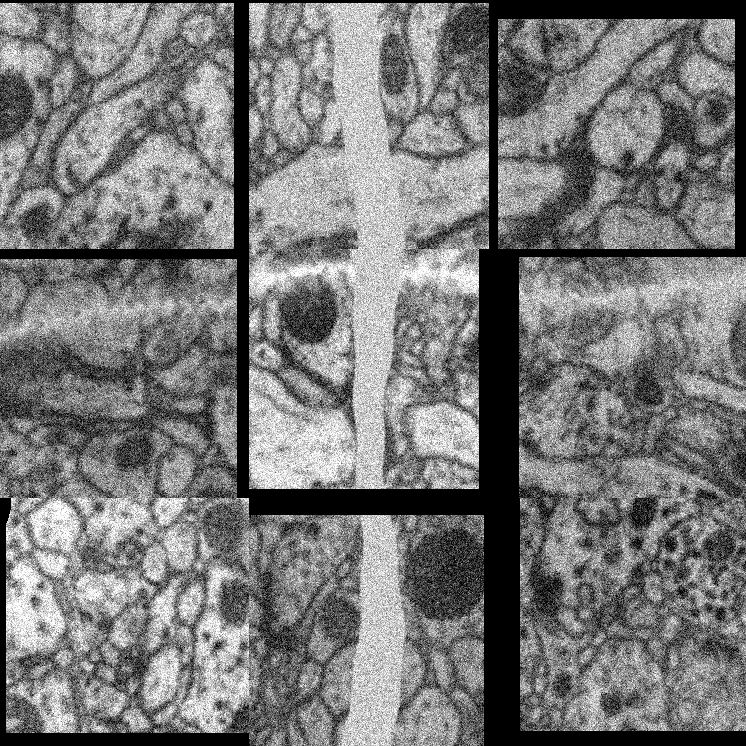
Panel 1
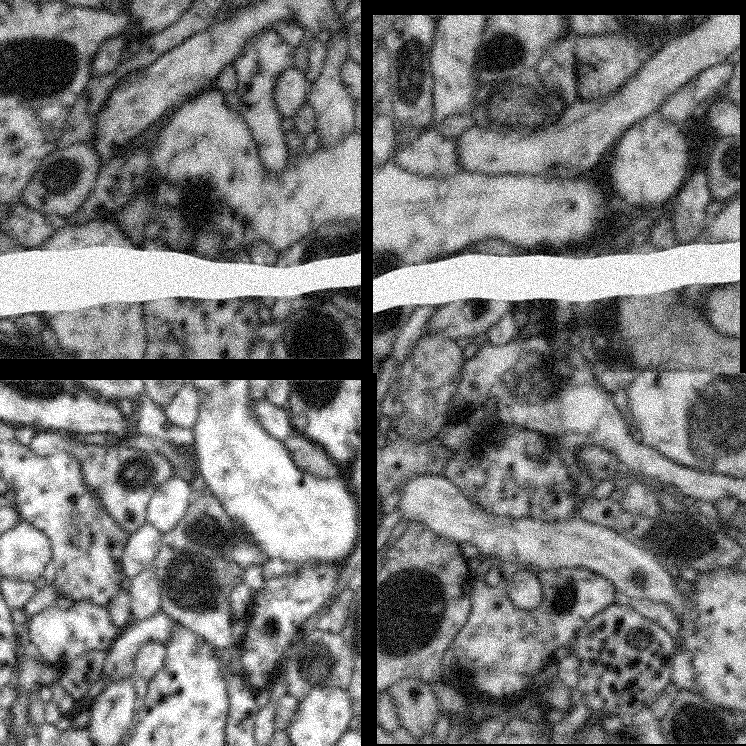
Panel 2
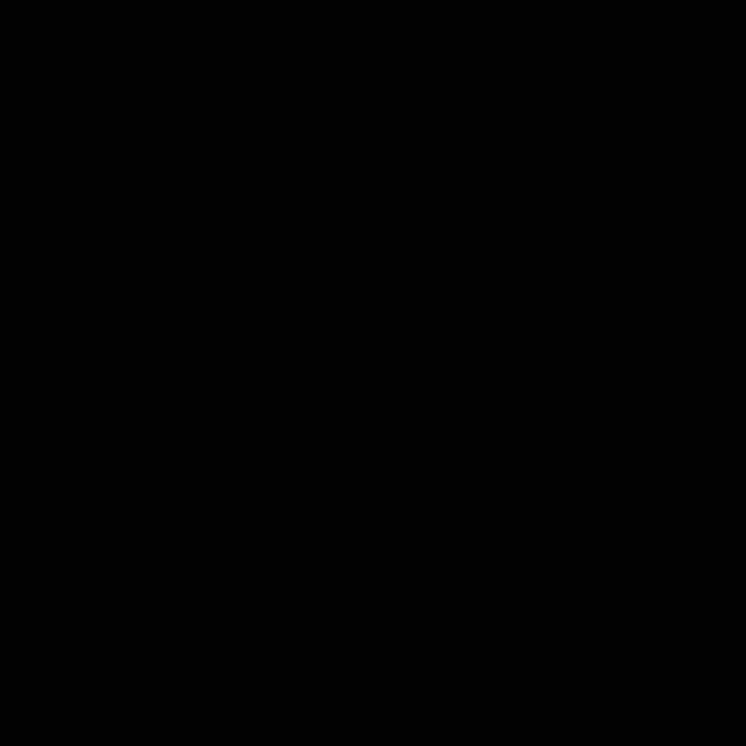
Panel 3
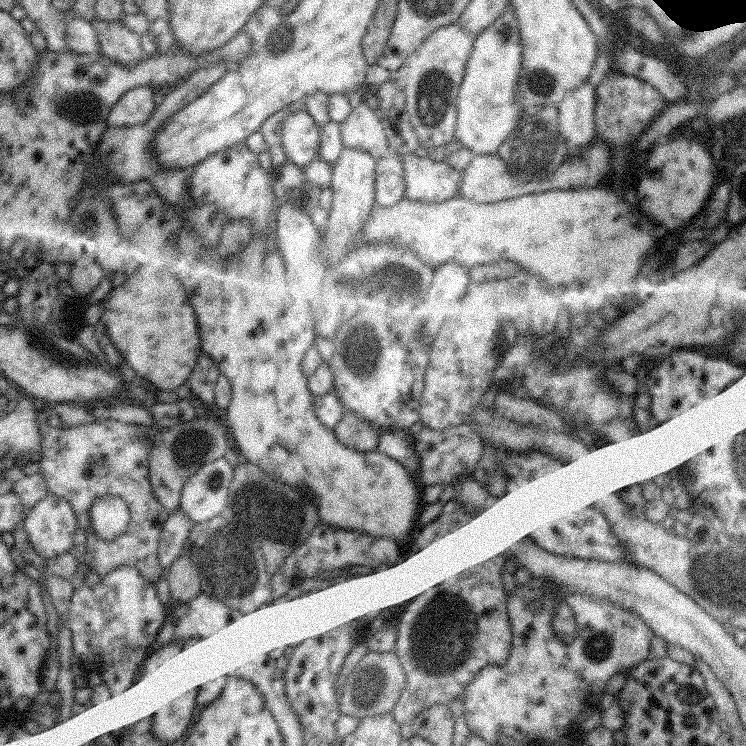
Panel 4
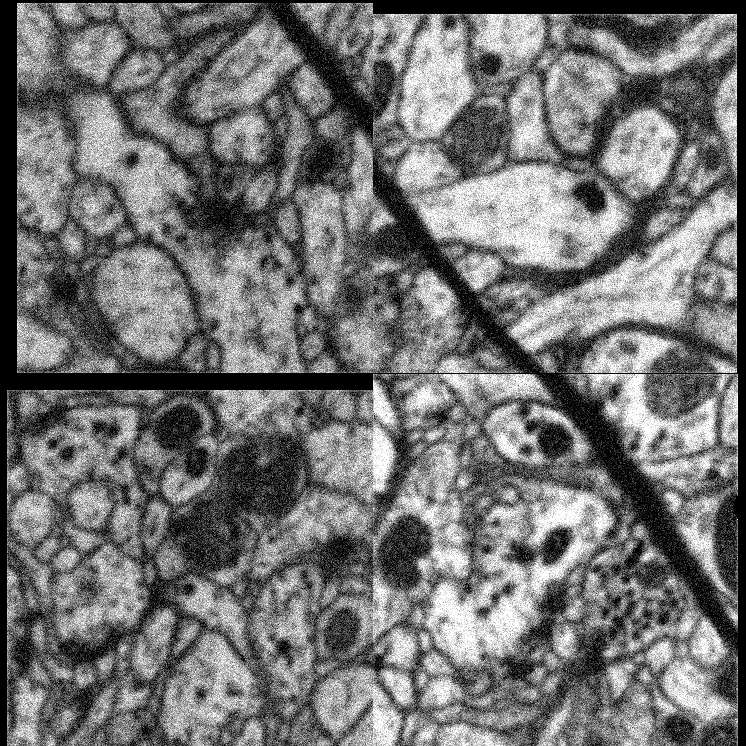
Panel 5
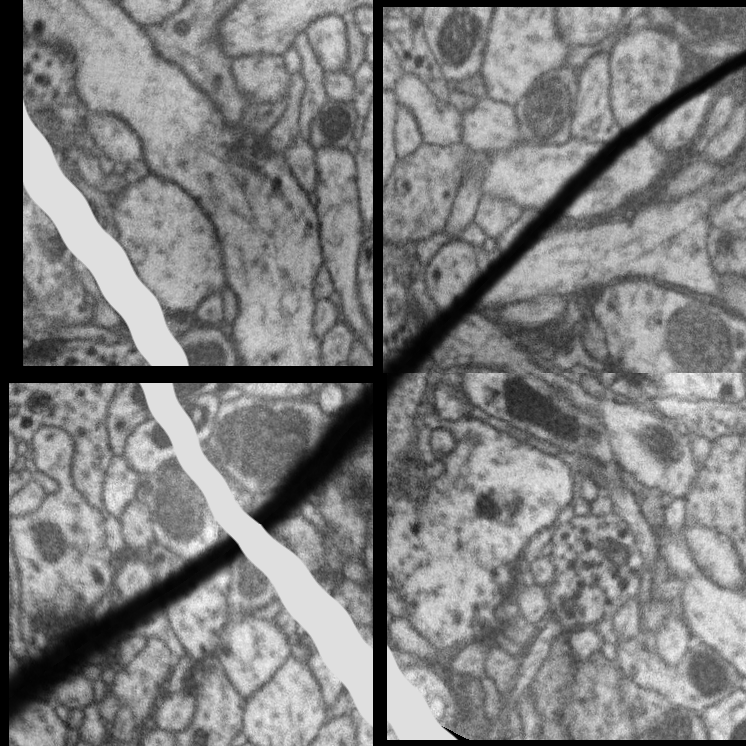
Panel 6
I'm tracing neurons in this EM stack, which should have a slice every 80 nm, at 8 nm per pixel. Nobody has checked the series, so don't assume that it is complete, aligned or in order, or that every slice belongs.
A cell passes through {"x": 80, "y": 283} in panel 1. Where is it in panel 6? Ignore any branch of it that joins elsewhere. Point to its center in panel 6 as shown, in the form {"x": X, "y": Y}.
{"x": 165, "y": 233}

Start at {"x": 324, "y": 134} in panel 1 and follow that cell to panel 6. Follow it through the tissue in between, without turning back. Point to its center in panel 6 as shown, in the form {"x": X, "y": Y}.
{"x": 408, "y": 136}

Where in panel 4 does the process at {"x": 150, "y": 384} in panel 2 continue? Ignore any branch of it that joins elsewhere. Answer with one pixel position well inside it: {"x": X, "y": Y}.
{"x": 205, "y": 372}

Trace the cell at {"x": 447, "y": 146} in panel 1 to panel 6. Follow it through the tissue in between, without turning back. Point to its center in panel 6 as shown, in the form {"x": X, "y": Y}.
{"x": 440, "y": 125}

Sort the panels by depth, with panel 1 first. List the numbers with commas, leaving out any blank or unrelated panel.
1, 2, 4, 5, 6

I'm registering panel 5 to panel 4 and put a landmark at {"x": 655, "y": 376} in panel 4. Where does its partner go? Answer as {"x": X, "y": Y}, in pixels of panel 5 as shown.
{"x": 583, "y": 355}

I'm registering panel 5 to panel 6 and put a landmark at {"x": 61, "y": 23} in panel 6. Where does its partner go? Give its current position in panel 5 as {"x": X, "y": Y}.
{"x": 48, "y": 104}

